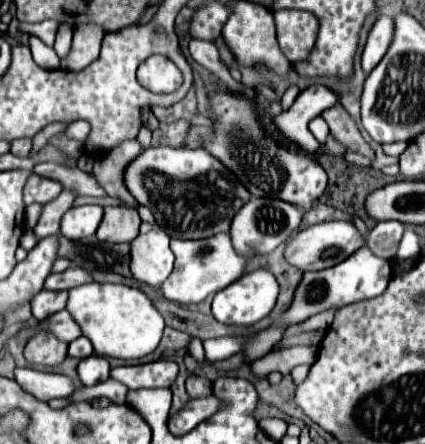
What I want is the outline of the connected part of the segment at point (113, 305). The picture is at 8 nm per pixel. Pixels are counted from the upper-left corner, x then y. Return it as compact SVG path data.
M91 283L69 291L67 311L81 327L81 333L93 343L97 355L139 359L155 351L163 335L163 317L139 289L113 283Z

